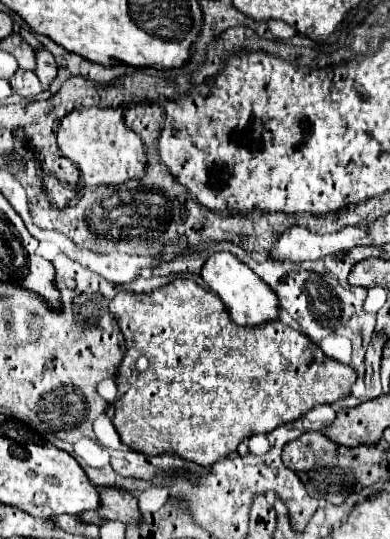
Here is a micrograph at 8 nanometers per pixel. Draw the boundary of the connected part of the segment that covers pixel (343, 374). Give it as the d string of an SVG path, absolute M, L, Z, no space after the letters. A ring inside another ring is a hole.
M175 279L173 283L149 293L149 295L139 295L139 293L127 293L121 291L115 295L115 299L111 301L109 307L115 307L117 315L119 315L119 329L125 337L127 343L127 351L125 357L119 365L119 373L117 373L117 387L119 387L119 395L115 399L115 403L111 403L109 415L111 421L115 425L115 429L121 435L121 441L125 445L129 445L133 451L145 453L145 455L161 455L167 451L173 451L177 457L185 459L185 461L193 461L197 465L213 465L215 461L227 457L229 453L233 453L237 449L237 445L255 435L255 433L271 433L275 427L291 423L299 417L303 417L313 405L317 403L335 403L337 399L343 399L351 393L351 387L357 379L355 371L349 365L343 365L335 359L329 359L309 337L293 331L291 327L283 325L281 321L271 321L271 323L263 323L261 327L239 327L235 325L229 315L225 313L225 307L221 303L221 299L217 299L217 295L213 295L211 291L205 291L203 287L199 287L195 281L189 279ZM145 357L147 359L147 367L139 367L139 359Z

